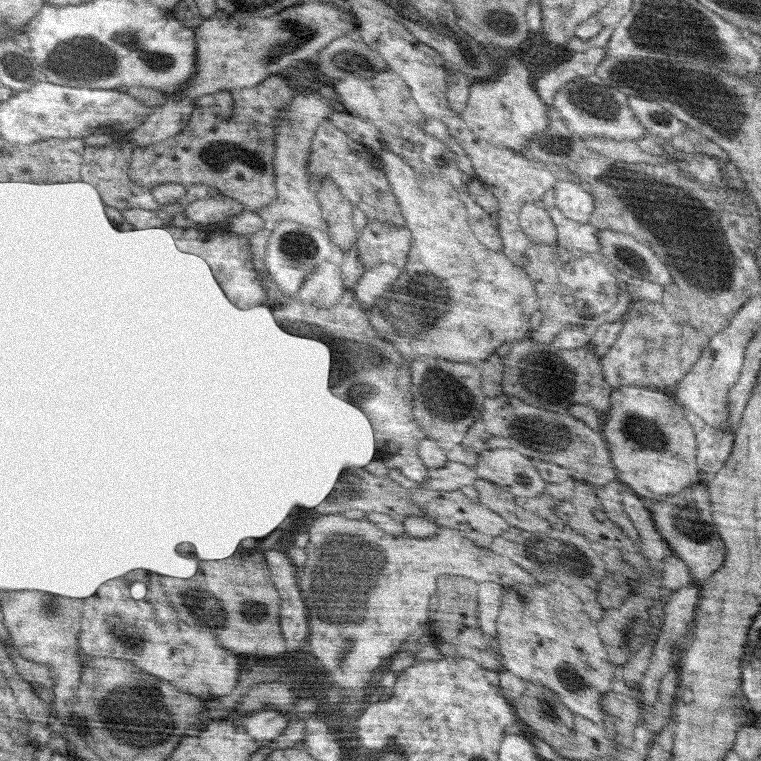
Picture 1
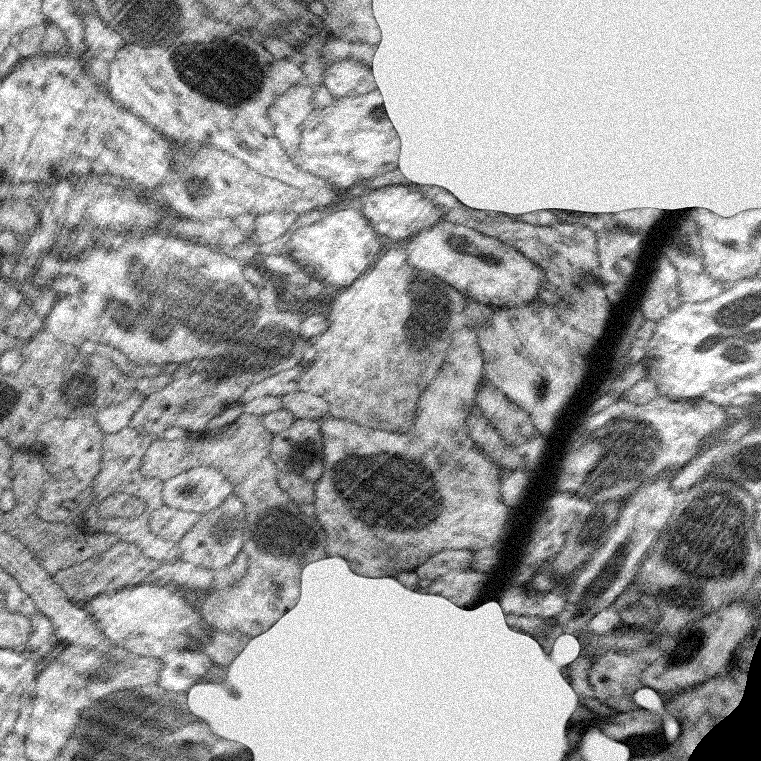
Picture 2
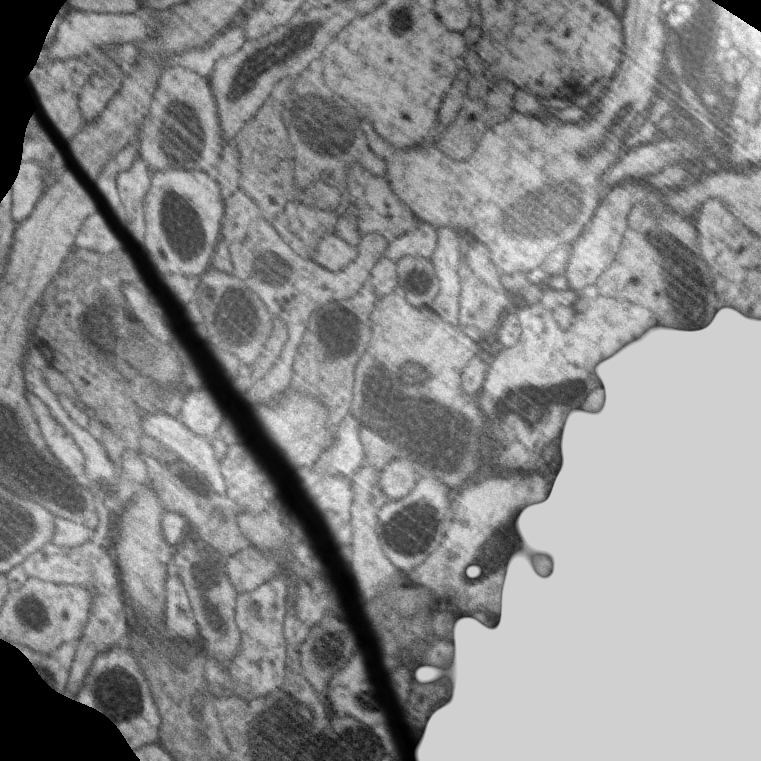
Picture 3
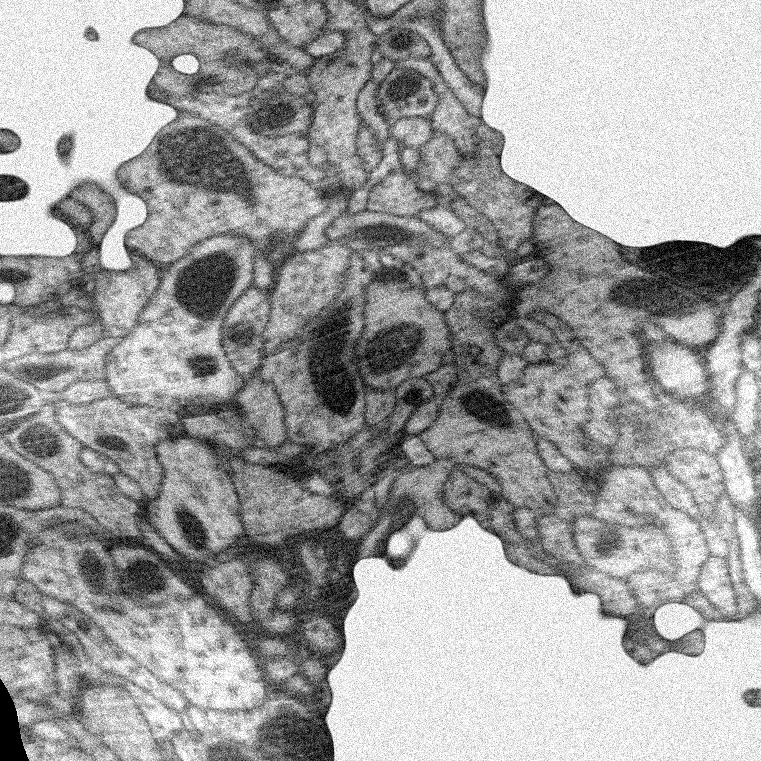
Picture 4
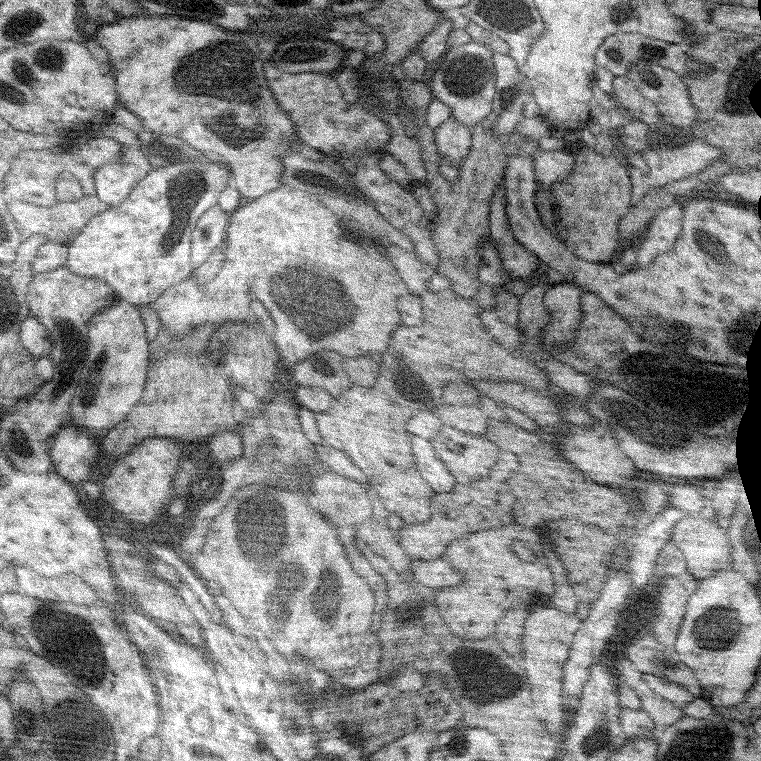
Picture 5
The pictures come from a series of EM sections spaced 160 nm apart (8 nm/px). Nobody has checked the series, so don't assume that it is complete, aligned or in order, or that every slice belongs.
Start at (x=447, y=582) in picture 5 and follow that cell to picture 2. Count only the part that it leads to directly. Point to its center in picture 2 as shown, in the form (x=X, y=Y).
(x=113, y=419)

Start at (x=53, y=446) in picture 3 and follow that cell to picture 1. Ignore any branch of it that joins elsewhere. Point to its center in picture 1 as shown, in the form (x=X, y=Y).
(x=655, y=119)

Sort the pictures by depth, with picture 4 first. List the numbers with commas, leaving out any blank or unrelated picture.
4, 5, 2, 1, 3

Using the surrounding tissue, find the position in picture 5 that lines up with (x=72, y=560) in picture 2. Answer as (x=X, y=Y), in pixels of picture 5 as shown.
(x=574, y=520)

